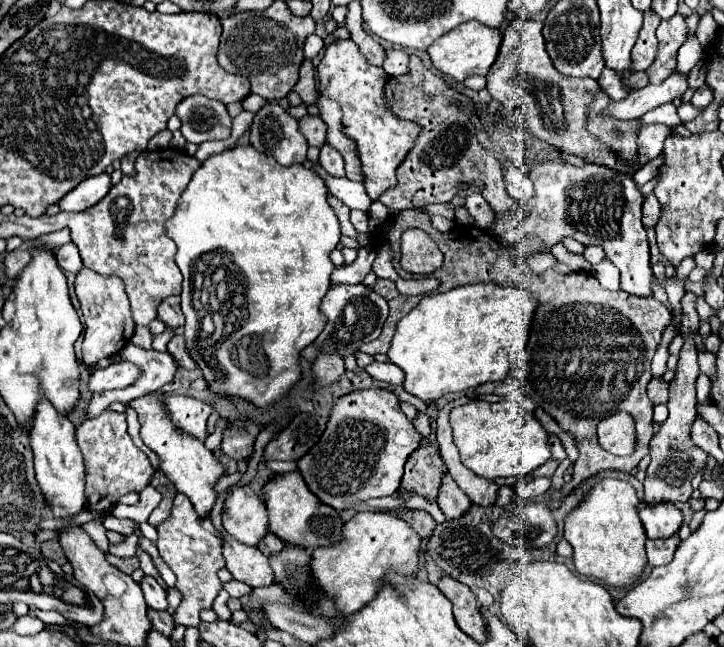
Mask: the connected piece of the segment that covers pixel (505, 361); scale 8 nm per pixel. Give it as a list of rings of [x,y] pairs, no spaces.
[[[493,282],[465,284],[443,294],[423,296],[421,302],[397,322],[387,356],[403,368],[405,390],[425,402],[487,382],[492,386],[488,394],[499,394],[533,412],[537,405],[521,388],[529,389],[531,384],[525,348],[537,306],[539,302],[529,290],[497,286]]]

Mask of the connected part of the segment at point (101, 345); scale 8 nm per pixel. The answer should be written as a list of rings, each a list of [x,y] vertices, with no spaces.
[[[83,268],[75,278],[75,296],[79,300],[85,318],[85,340],[83,340],[83,362],[87,366],[97,364],[101,358],[119,354],[119,350],[129,342],[129,334],[135,330],[131,318],[129,298],[123,288],[123,280],[115,276],[97,276],[93,270]]]

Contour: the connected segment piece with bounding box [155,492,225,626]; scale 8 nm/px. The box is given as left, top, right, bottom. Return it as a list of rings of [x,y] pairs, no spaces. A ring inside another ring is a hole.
[[[177,492],[175,498],[173,498],[171,516],[165,522],[157,524],[155,530],[157,530],[157,536],[159,536],[157,542],[155,542],[157,548],[159,548],[159,554],[169,564],[169,568],[175,572],[175,576],[177,576],[175,588],[183,596],[173,620],[175,620],[175,624],[183,624],[183,626],[199,626],[201,624],[199,612],[203,608],[211,608],[213,598],[223,588],[219,578],[217,578],[217,572],[225,564],[223,554],[221,554],[223,540],[219,536],[213,536],[213,534],[203,534],[203,526],[197,518],[193,504],[181,492]]]

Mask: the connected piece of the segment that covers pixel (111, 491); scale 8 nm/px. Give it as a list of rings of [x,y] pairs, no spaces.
[[[105,410],[99,416],[85,420],[77,428],[77,444],[85,460],[87,502],[89,502],[89,508],[97,512],[109,512],[123,494],[143,490],[143,486],[149,484],[155,472],[149,458],[133,444],[127,432],[125,414]]]

